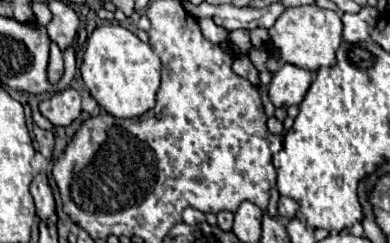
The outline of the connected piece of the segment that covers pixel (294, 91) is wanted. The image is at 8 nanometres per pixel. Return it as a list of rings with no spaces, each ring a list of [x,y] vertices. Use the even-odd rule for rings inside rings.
[[[282,64],[268,86],[268,94],[270,94],[270,100],[274,102],[274,106],[288,108],[288,106],[300,104],[304,100],[310,84],[312,84],[310,70],[304,70],[294,64]]]

